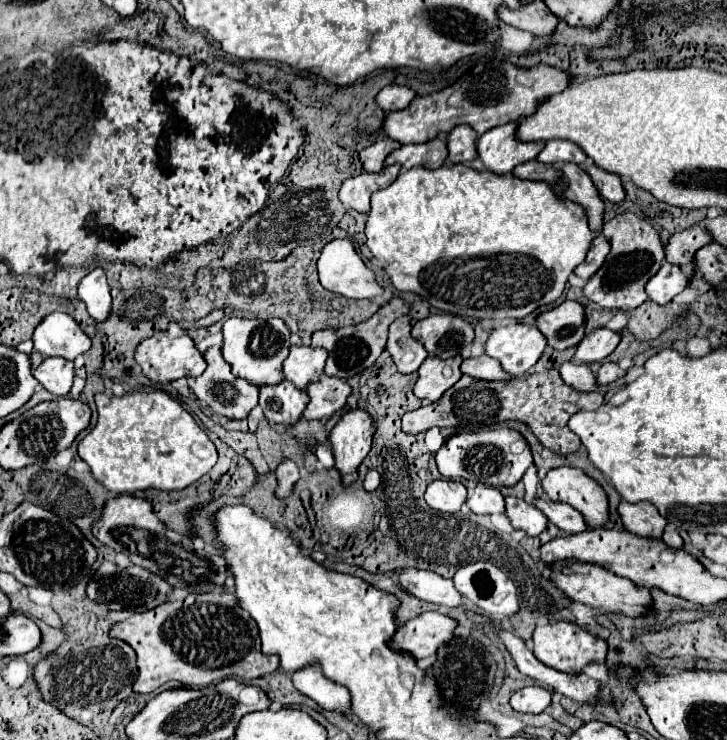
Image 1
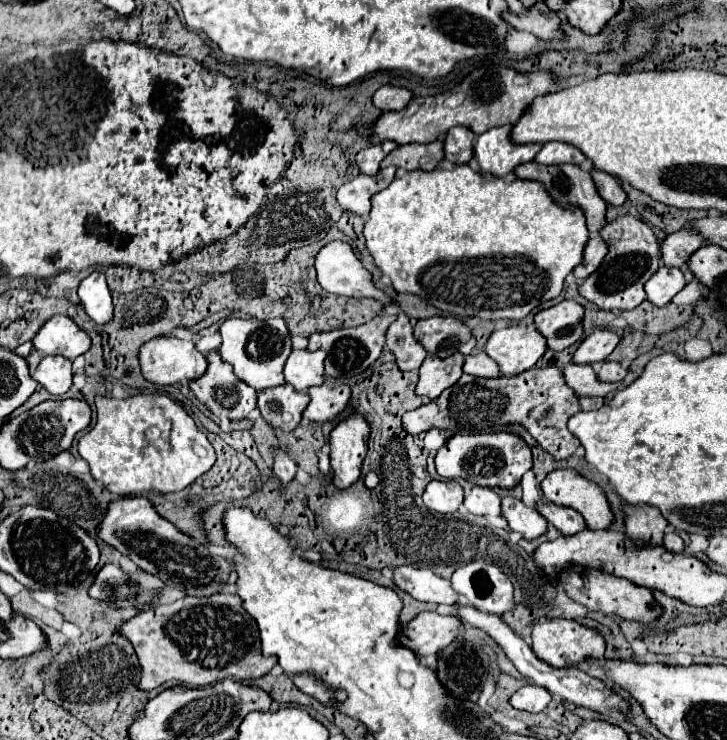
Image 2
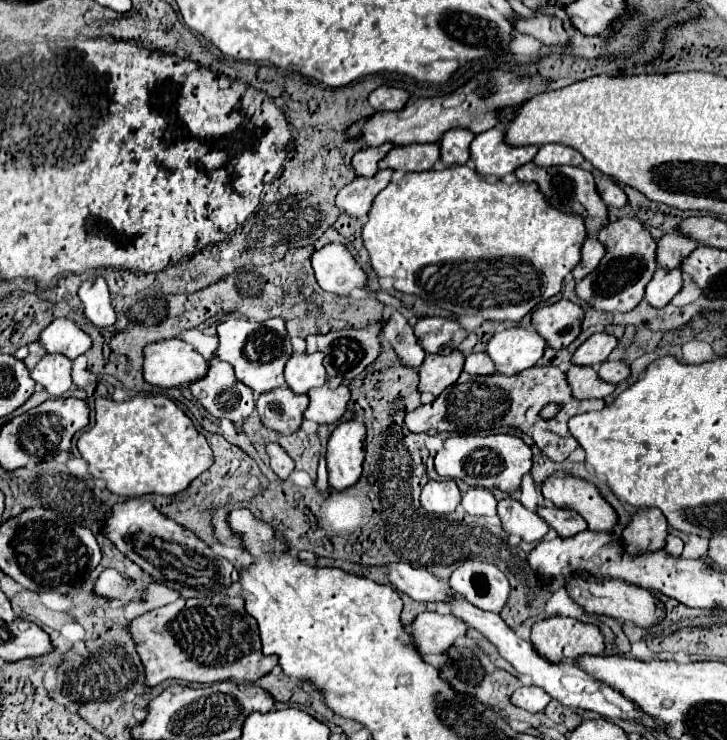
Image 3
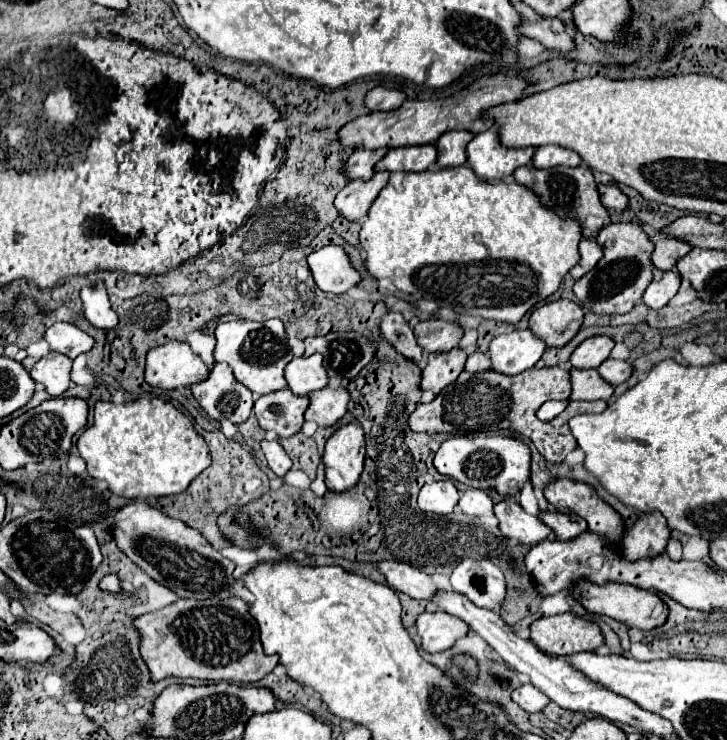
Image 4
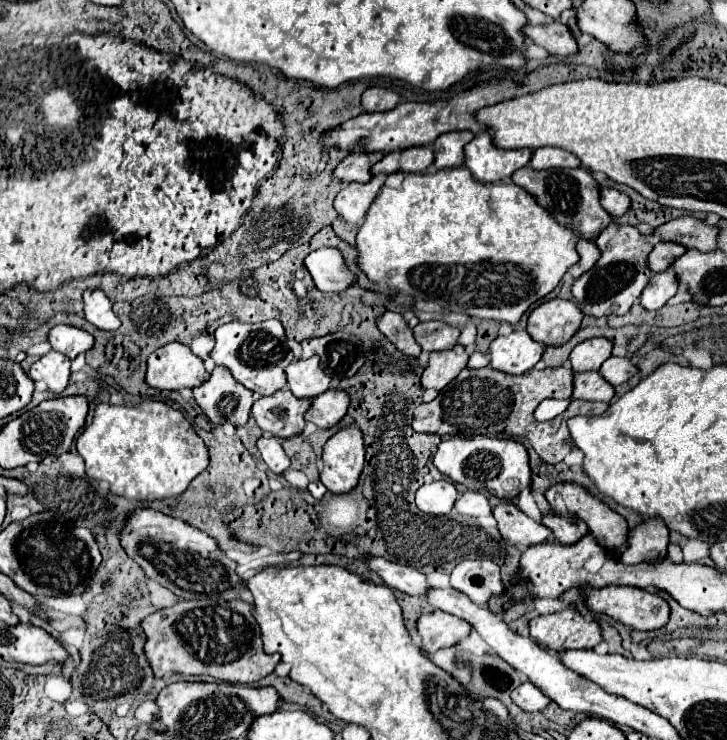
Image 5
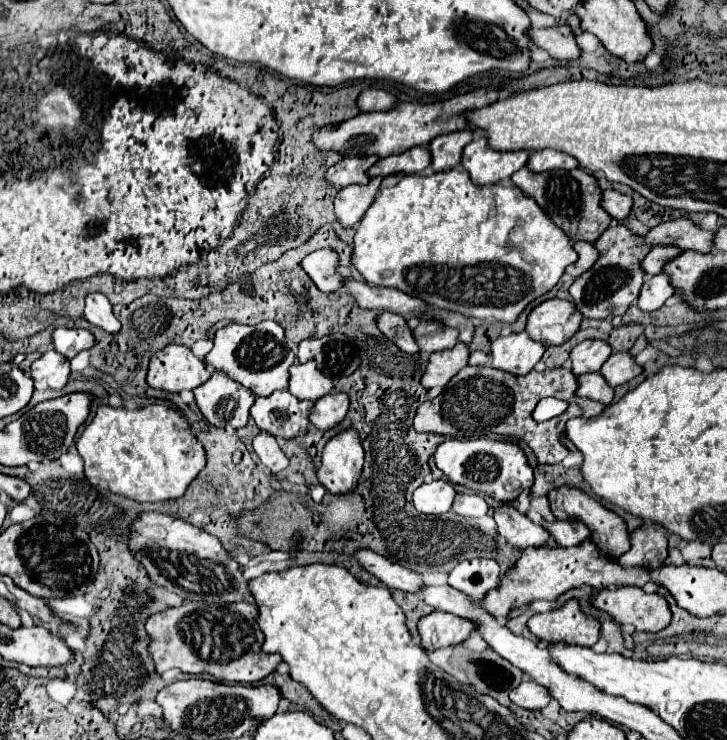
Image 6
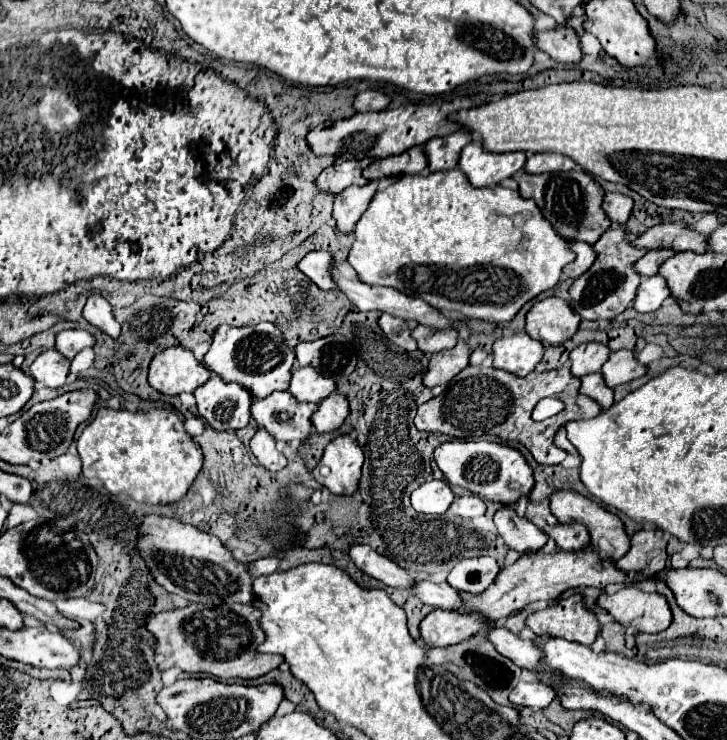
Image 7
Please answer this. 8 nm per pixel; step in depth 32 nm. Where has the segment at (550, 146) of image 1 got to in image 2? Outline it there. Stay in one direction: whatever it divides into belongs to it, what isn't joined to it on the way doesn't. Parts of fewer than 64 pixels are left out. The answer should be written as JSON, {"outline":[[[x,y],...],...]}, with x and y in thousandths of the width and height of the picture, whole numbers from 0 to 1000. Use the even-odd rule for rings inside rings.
{"outline":[[[751,192],[737,211],[743,222],[801,222],[803,216],[806,211],[781,192]]]}

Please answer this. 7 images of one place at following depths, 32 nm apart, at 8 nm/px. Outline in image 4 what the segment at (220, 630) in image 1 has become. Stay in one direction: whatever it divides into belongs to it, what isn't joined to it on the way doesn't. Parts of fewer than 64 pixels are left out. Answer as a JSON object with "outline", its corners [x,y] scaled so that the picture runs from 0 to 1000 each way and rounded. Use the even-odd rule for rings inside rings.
{"outline":[[[245,808],[234,819],[187,835],[184,849],[193,857],[193,884],[204,897],[209,922],[239,914],[344,924],[371,911],[382,897],[380,884],[363,884],[355,843],[341,830],[341,819],[333,808]]]}

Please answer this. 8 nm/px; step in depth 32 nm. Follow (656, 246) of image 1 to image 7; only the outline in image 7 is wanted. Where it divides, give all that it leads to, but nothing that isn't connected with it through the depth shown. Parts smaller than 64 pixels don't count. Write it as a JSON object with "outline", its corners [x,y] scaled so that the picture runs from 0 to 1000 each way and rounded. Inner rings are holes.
{"outline":[[[839,305],[817,330],[817,338],[823,343],[820,354],[812,359],[809,368],[803,368],[798,376],[790,378],[790,384],[784,386],[784,400],[790,405],[792,422],[803,432],[839,432],[856,424],[869,411],[875,400],[875,389],[880,386],[880,370],[872,365],[872,357],[891,338],[875,335],[861,322],[858,305]]]}

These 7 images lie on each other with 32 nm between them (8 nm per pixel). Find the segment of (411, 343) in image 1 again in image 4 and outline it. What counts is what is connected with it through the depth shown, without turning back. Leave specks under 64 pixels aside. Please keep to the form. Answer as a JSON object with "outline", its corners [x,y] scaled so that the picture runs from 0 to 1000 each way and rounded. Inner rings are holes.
{"outline":[[[536,422],[536,424],[531,424],[525,430],[523,451],[556,484],[561,484],[561,486],[567,486],[572,492],[580,486],[580,470],[575,468],[572,457],[567,451],[567,443],[561,441],[561,435],[553,430],[550,422]]]}

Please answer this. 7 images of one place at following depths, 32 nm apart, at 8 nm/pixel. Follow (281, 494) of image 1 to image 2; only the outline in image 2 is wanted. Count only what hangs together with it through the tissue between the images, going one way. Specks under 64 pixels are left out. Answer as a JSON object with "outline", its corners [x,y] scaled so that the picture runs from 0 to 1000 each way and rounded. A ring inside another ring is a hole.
{"outline":[[[380,608],[380,622],[377,622],[377,632],[374,635],[377,635],[380,646],[385,649],[388,659],[393,659],[407,646],[410,630],[407,630],[407,624],[396,614],[391,614],[388,608]]]}

